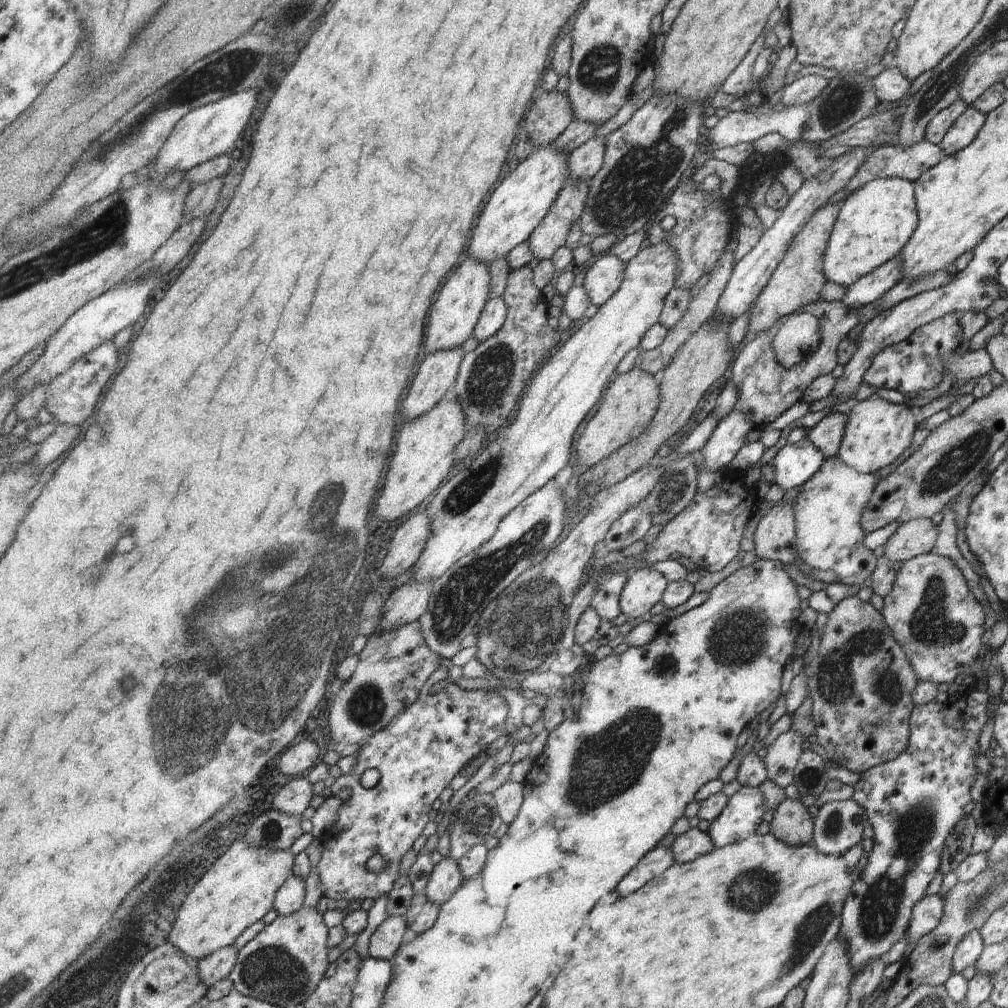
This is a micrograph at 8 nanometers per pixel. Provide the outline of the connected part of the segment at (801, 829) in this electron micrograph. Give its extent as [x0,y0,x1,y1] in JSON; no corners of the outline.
[769,798,812,845]

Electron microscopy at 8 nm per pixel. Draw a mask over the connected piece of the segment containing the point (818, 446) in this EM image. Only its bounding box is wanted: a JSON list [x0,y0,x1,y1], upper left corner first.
[807,410,846,458]

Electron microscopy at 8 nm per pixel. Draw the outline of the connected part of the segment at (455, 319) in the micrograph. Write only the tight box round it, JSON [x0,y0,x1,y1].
[427,255,491,352]

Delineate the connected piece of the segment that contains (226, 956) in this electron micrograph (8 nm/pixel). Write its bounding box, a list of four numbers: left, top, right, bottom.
[198,946,239,987]

